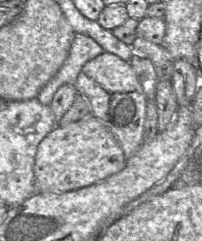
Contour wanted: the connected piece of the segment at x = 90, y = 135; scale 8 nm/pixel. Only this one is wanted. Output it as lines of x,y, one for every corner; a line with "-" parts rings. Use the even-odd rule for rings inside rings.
95,116
57,125
38,145
34,163
36,192
64,193
100,182
122,170
124,152
110,130

